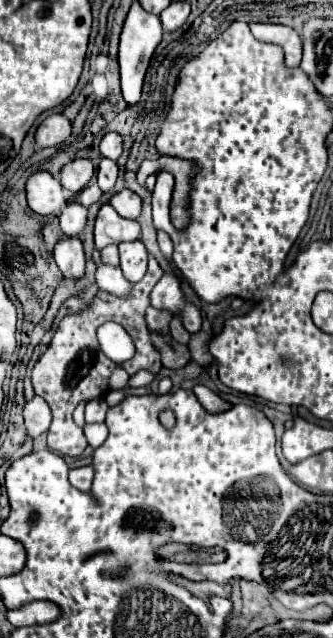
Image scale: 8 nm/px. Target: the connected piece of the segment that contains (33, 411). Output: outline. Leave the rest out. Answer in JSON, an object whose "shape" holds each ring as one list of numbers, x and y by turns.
{"shape":[[35,397,35,399,27,401,27,405,23,409,23,417,25,417,27,433,31,437,39,437,51,425,51,409,43,397]]}

